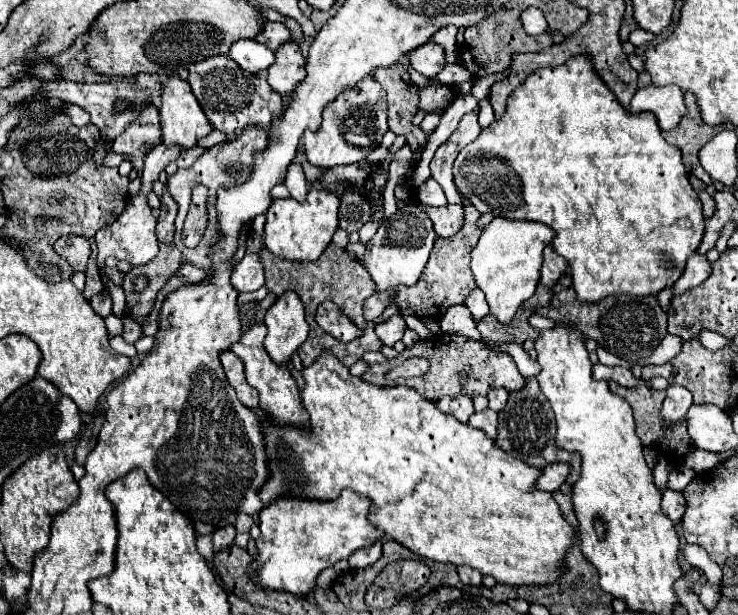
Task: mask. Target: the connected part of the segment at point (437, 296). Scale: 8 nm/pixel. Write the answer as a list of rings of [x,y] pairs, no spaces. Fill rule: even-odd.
[[[466,206],[464,214],[466,214],[464,228],[456,236],[444,238],[444,240],[436,238],[434,248],[430,252],[430,260],[426,264],[426,270],[422,272],[420,282],[416,286],[402,286],[402,288],[386,290],[386,294],[372,294],[364,302],[366,320],[376,320],[390,304],[396,304],[402,316],[418,316],[422,320],[440,322],[440,318],[448,312],[450,306],[466,304],[466,298],[470,296],[470,292],[476,290],[476,282],[470,272],[470,252],[482,234],[482,228],[478,226],[478,220],[482,214],[474,206]]]

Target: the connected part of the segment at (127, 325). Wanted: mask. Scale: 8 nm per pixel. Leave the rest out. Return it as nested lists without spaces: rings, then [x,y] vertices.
[[[124,316],[122,320],[124,320],[124,334],[122,334],[122,338],[124,338],[128,344],[134,344],[134,342],[142,336],[142,328],[140,328],[138,322],[134,322],[134,320],[128,318],[128,316]]]

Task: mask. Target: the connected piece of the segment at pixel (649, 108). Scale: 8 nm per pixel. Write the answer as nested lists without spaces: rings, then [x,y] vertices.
[[[646,86],[640,88],[630,104],[630,112],[652,112],[658,120],[660,130],[672,130],[678,126],[686,112],[684,94],[678,86]]]

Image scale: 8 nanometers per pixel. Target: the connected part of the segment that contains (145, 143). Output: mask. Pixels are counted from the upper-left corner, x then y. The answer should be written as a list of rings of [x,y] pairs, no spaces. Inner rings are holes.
[[[146,106],[142,114],[138,116],[138,122],[132,122],[122,136],[118,136],[112,144],[112,150],[120,156],[124,156],[134,170],[142,170],[146,154],[162,144],[162,126],[160,126],[160,114],[156,106]]]

